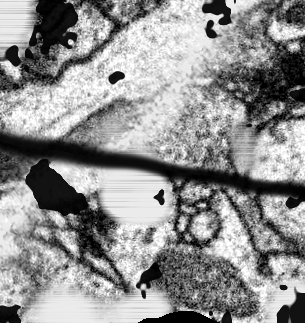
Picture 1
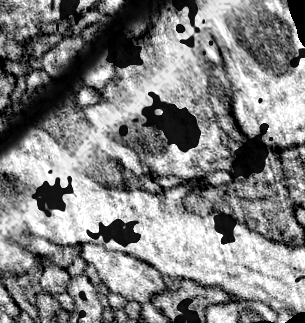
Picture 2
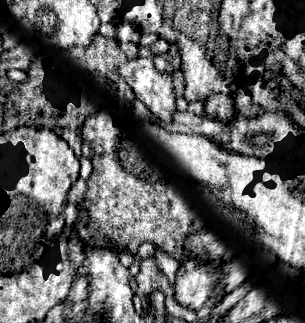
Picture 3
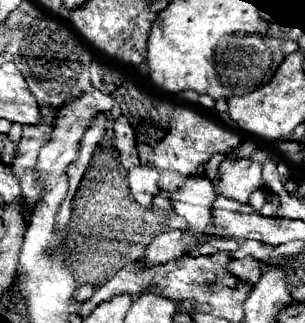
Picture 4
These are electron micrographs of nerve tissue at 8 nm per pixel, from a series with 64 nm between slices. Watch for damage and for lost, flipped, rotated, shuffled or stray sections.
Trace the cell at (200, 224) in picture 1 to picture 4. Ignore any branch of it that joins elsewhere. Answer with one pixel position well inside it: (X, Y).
(239, 180)

